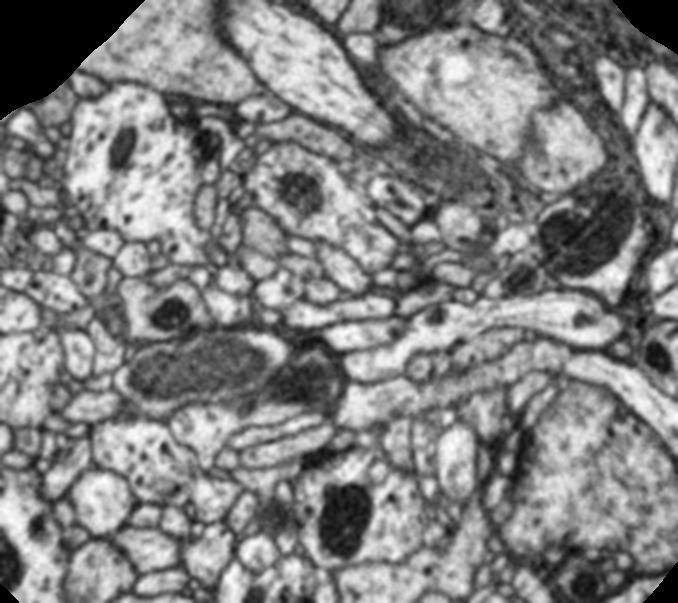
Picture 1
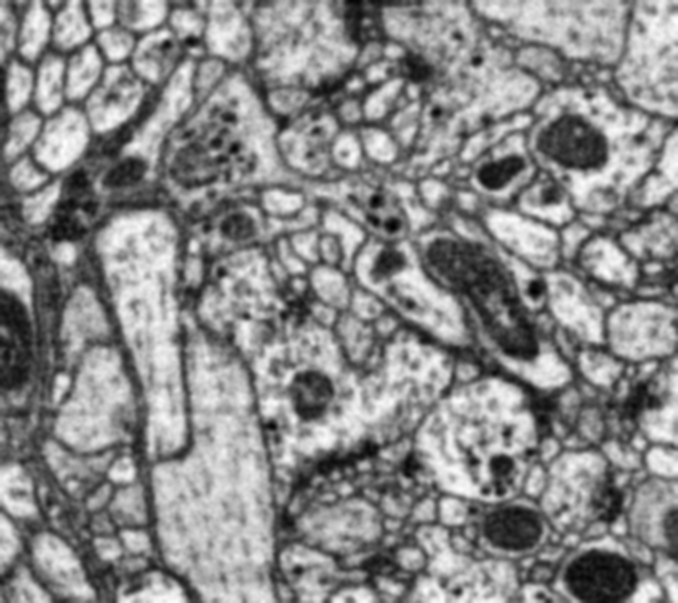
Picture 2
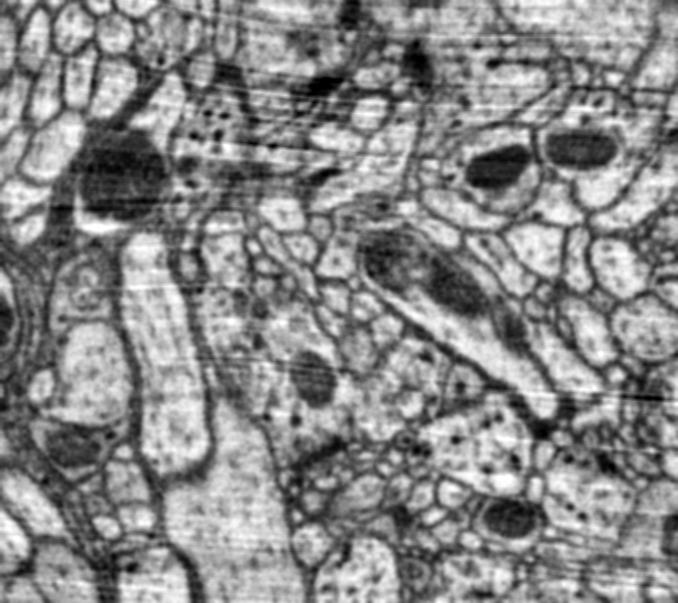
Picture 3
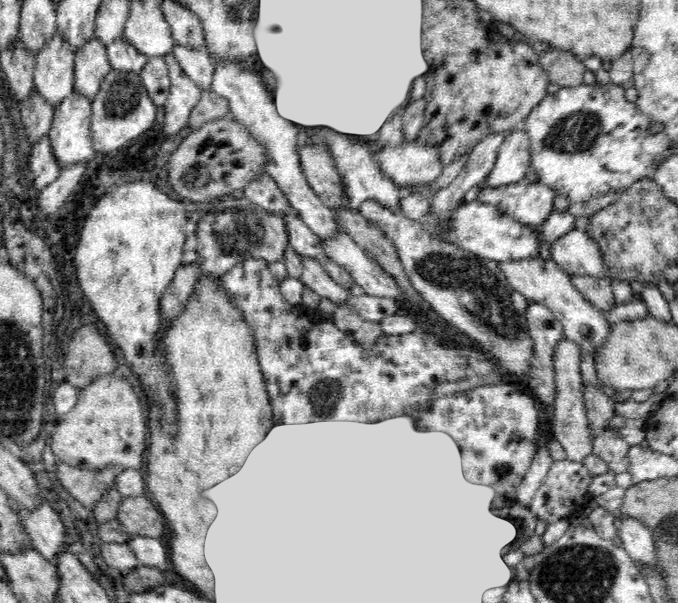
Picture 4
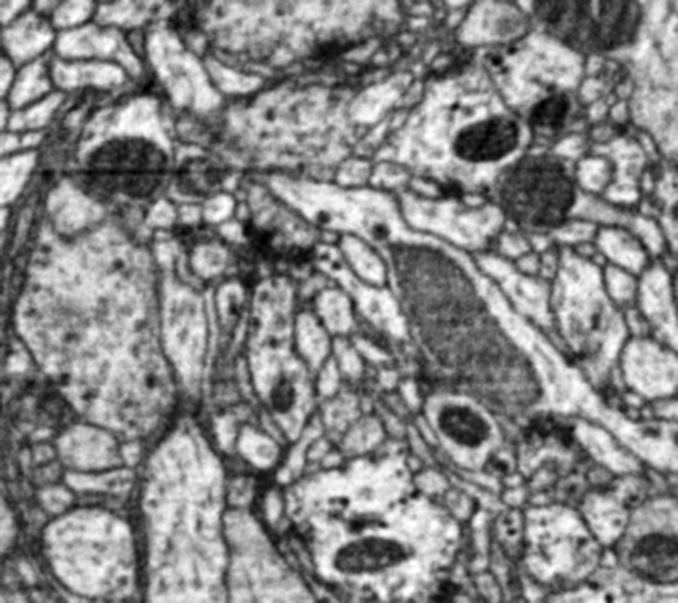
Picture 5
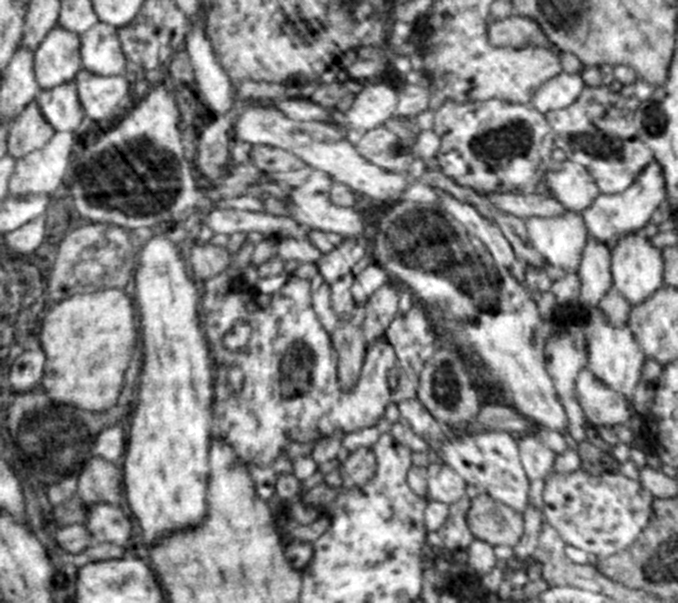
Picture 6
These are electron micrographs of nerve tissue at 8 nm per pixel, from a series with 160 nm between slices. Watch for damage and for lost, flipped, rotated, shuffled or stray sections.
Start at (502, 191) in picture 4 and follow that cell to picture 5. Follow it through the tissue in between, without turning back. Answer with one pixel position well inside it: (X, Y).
(592, 174)

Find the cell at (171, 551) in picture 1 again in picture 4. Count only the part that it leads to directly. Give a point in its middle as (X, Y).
(576, 252)

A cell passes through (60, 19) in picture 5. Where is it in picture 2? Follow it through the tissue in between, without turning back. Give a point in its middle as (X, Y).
(101, 0)

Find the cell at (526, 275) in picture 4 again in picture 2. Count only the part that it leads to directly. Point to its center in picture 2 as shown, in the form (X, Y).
(569, 302)

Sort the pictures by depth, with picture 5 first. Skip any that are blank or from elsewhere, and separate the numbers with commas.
5, 1, 6, 3, 2, 4

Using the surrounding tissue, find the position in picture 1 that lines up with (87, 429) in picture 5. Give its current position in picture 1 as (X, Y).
(394, 25)

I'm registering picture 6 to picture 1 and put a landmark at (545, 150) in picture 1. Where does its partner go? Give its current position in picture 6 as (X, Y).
(99, 253)

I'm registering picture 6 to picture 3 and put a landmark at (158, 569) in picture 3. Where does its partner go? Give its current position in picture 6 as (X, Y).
(137, 596)

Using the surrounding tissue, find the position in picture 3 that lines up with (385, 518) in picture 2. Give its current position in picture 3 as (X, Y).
(390, 507)

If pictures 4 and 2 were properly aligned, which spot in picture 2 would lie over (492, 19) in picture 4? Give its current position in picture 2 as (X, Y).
(480, 32)

